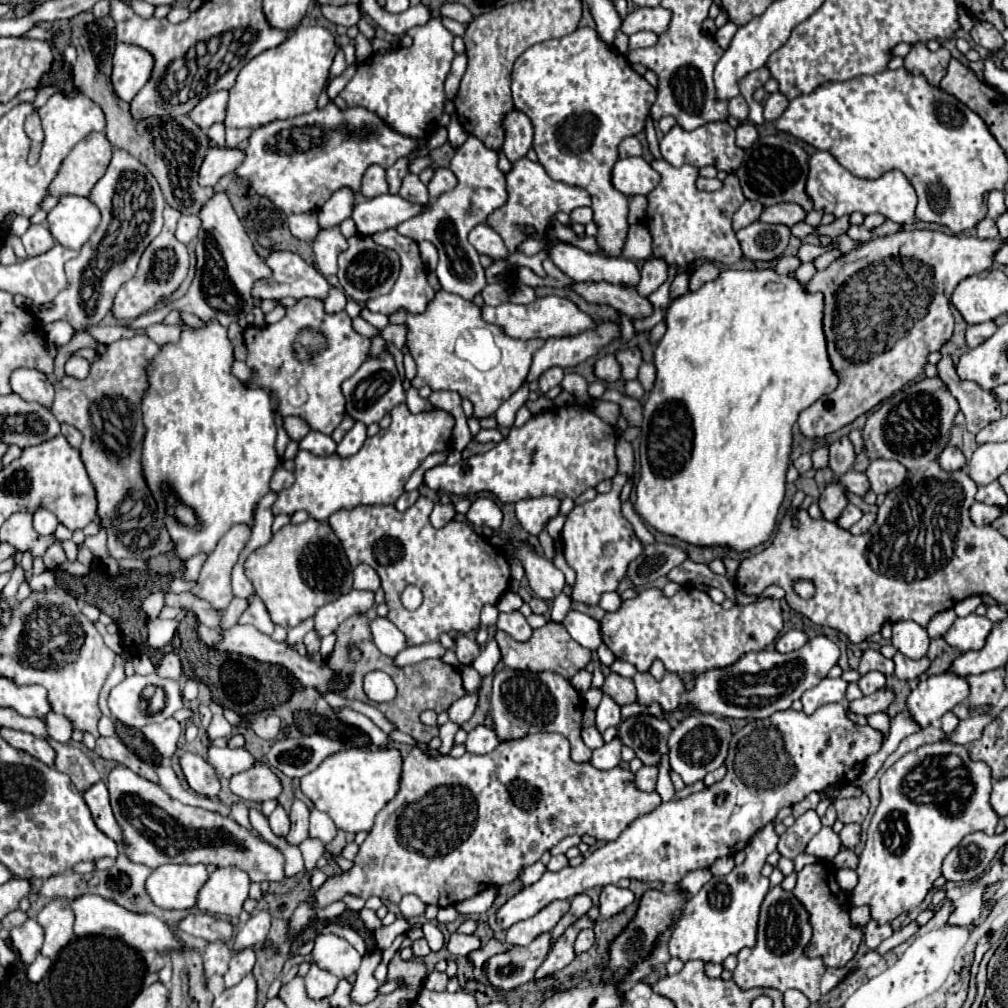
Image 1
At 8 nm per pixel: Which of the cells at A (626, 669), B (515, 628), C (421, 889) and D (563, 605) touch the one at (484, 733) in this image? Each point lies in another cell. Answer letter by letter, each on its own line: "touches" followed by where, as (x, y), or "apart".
A: apart
B: apart
C: touches (484, 753)
D: apart

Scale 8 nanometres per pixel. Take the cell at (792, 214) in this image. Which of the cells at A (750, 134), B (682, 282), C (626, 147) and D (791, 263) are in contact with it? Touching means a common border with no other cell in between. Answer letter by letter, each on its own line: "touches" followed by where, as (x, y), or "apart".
A: apart
B: apart
C: apart
D: apart

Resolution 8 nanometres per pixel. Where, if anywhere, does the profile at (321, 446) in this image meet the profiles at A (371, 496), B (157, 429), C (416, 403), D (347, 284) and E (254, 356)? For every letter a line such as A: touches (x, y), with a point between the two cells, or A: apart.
A: touches (316, 455)
B: apart
C: apart
D: apart
E: touches (320, 431)

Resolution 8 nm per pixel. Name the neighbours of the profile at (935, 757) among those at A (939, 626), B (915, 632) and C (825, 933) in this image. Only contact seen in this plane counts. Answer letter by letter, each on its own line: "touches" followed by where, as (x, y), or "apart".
A: apart
B: apart
C: touches (848, 899)

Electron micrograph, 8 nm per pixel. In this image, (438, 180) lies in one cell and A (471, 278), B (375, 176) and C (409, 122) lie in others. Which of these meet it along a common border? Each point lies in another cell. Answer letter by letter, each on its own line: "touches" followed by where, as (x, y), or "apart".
A: touches (451, 189)
B: apart
C: apart

